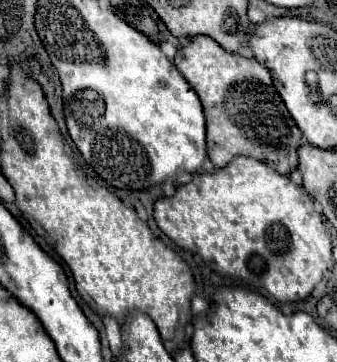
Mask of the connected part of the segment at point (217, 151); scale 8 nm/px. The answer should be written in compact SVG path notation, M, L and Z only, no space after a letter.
M200 35L200 37L190 39L186 43L186 47L178 49L174 65L202 101L202 107L206 113L208 157L216 169L226 167L234 157L240 157L240 155L260 159L282 175L290 175L298 167L298 147L302 143L302 131L298 129L298 125L290 117L284 101L280 99L278 91L274 89L270 73L256 59L246 59L238 53L228 53L210 37Z

